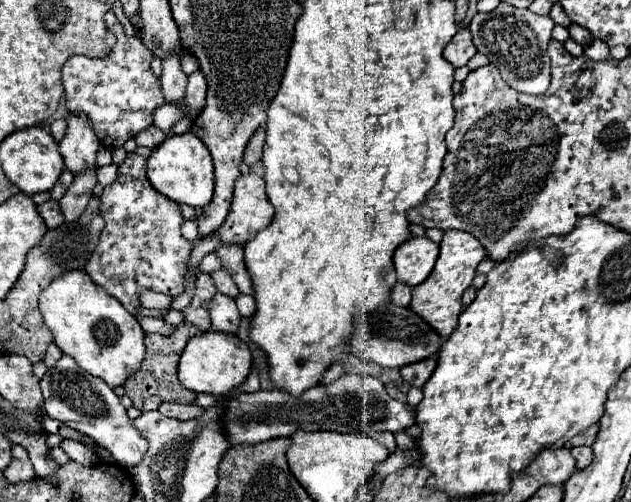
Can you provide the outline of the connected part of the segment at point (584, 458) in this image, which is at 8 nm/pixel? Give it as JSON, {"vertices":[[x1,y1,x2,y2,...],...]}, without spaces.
{"vertices":[[573,447,571,453,577,459,577,469,585,469,593,461,593,449,591,447]]}

